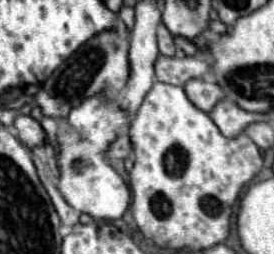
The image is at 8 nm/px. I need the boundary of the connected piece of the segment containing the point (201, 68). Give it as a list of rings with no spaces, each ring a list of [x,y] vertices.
[[[159,55],[155,61],[155,79],[171,85],[185,85],[189,79],[209,73],[211,67],[201,57],[167,57]]]

